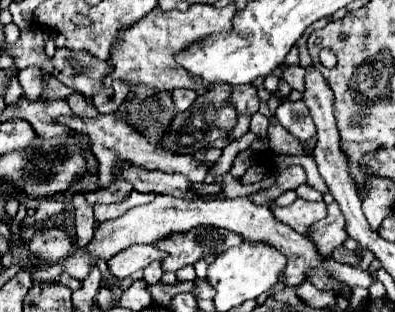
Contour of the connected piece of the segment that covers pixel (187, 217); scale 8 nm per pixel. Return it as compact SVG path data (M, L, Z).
M162 194L158 196L154 202L150 204L144 204L144 206L136 206L136 208L130 208L126 214L122 214L120 218L114 218L114 220L108 220L108 222L102 222L96 232L94 232L94 238L86 244L86 246L78 246L76 252L72 256L68 256L66 260L58 262L58 264L48 264L44 268L38 268L32 272L32 280L36 282L46 282L46 284L56 284L58 282L58 276L60 274L70 274L72 278L76 280L84 280L92 266L96 264L98 258L102 260L110 260L110 256L122 252L124 248L128 248L130 244L156 244L160 240L164 240L166 236L172 236L172 234L178 234L178 232L188 232L196 226L218 226L218 228L226 228L226 230L232 230L232 232L238 232L242 234L246 240L266 240L266 244L274 244L280 252L286 252L286 258L288 258L288 266L284 270L284 282L288 286L298 286L302 284L308 276L306 272L308 270L314 270L314 268L324 268L328 272L328 276L348 288L370 288L374 284L374 278L366 272L366 270L360 270L356 266L350 266L350 264L344 264L344 262L338 262L334 260L332 256L322 256L316 248L316 244L306 236L306 234L298 234L294 232L290 226L282 224L280 220L274 218L272 210L266 208L266 206L258 206L254 202L250 202L248 198L218 198L218 200L202 200L202 198L174 198L174 196L168 196L168 194Z

